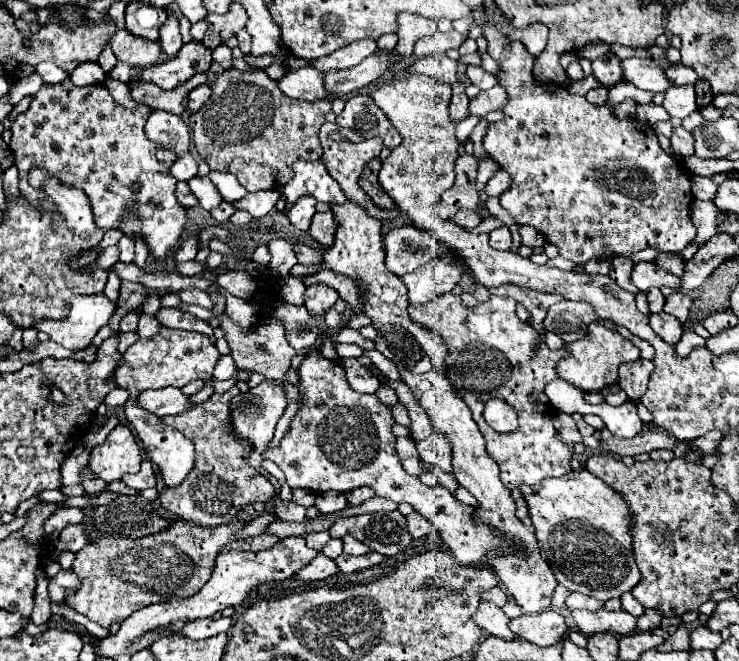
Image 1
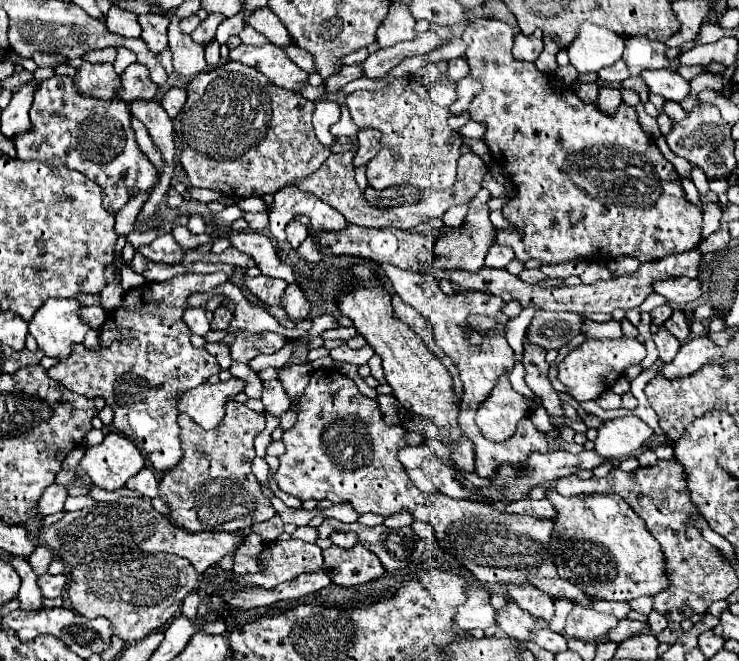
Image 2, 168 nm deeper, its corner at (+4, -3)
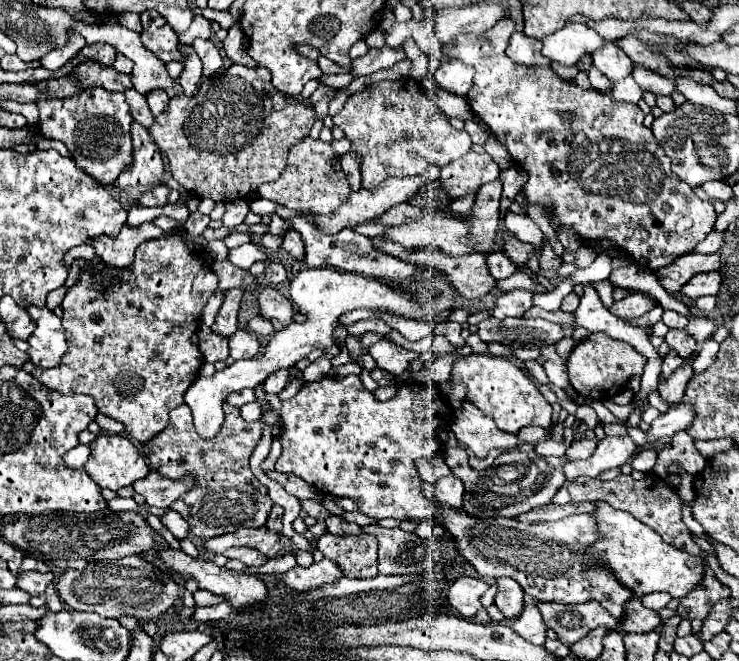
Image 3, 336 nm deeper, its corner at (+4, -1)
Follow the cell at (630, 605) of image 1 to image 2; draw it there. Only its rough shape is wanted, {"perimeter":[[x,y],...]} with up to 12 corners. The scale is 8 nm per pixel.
{"perimeter":[[650,597],[628,601],[628,605],[638,611],[648,615],[652,607]]}

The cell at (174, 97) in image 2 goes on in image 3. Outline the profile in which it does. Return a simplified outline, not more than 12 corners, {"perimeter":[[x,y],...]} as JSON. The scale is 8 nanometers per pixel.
{"perimeter":[[162,89],[146,95],[154,115],[166,109],[170,97]]}

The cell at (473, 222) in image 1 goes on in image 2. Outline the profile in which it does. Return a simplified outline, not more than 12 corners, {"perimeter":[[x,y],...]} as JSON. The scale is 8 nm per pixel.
{"perimeter":[[466,205],[448,209],[444,225],[448,227],[464,225]]}

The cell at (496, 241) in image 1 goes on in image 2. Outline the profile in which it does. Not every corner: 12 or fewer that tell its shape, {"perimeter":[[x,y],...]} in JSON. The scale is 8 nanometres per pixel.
{"perimeter":[[498,243],[488,249],[484,265],[504,269],[514,251]]}

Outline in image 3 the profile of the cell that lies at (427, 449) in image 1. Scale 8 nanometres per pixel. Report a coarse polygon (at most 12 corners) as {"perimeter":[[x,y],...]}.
{"perimeter":[[450,475],[436,481],[440,505],[460,509],[464,485]]}

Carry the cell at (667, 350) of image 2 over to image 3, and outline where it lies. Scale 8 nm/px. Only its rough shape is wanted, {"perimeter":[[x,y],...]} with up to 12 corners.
{"perimeter":[[674,351],[662,361],[662,379],[668,379],[682,363]]}

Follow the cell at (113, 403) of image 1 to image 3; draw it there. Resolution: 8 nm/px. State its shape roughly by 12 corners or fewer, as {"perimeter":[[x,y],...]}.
{"perimeter":[[98,413],[94,421],[106,433],[124,433],[124,425]]}

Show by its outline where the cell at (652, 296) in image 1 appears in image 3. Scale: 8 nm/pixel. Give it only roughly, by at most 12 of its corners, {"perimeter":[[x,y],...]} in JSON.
{"perimeter":[[664,311],[662,321],[670,329],[684,329],[688,319],[674,313]]}

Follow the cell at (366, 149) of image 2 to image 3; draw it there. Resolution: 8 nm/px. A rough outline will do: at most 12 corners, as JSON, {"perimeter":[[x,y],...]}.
{"perimeter":[[346,153],[342,171],[350,183],[350,191],[362,187],[358,157]]}

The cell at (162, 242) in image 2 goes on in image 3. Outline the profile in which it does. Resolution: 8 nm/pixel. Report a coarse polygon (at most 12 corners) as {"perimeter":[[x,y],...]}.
{"perimeter":[[178,233],[62,301],[34,369],[148,443],[198,377],[218,277]]}

